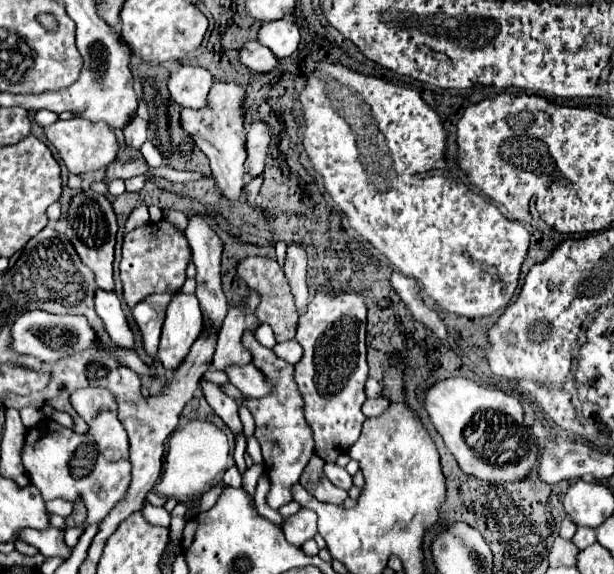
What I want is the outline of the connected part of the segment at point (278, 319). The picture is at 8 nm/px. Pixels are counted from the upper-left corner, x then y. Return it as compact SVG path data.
M245 257L237 263L237 277L259 295L259 305L255 309L255 317L261 323L271 325L271 329L275 331L275 339L277 343L283 341L291 341L295 337L295 329L297 329L297 311L293 305L293 297L289 293L289 285L287 279L281 271L281 267L277 265L275 259L267 259L267 257Z

